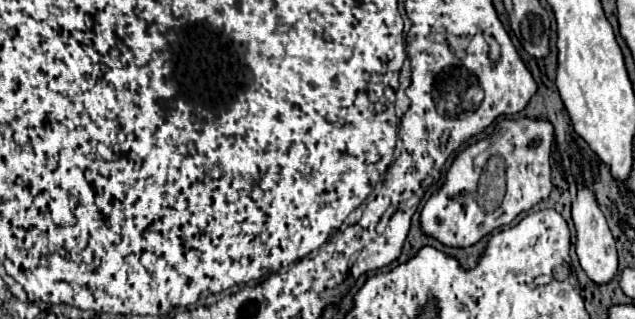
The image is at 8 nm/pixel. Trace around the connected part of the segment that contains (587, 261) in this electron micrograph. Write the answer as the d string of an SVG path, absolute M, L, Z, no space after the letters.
M579 190L577 192L577 200L573 202L573 224L577 230L577 256L581 262L581 268L585 270L585 274L595 282L595 284L609 284L615 274L617 274L617 250L615 250L615 240L609 232L607 220L603 216L603 212L599 210L593 192L589 190Z

